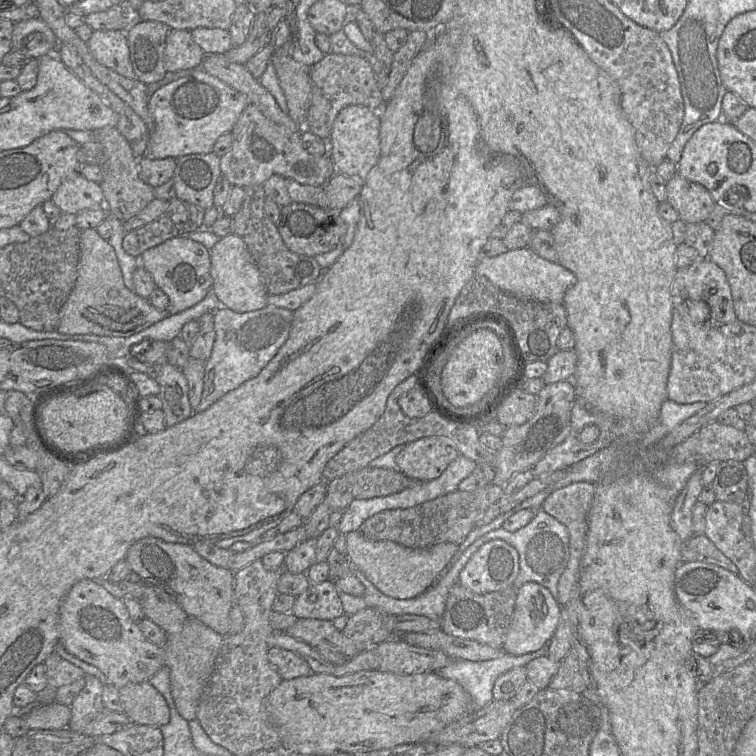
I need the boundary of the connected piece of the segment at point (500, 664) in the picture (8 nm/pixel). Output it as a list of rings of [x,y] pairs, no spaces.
[[[548,641],[541,649],[536,652],[524,655],[511,655],[504,652],[500,657],[486,661],[470,661],[465,659],[455,659],[449,666],[443,667],[434,673],[439,676],[454,680],[459,683],[464,690],[470,695],[474,710],[481,709],[493,701],[493,687],[496,679],[505,672],[515,667],[526,667],[533,659],[544,656],[548,653],[550,641]]]

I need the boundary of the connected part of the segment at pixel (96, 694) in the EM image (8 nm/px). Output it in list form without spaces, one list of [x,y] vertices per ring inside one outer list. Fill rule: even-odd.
[[[86,675],[86,684],[70,706],[71,718],[68,728],[84,733],[87,725],[104,709],[102,691],[105,681]]]

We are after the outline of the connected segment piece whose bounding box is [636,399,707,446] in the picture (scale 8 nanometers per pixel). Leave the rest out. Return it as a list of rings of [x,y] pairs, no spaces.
[[[665,400],[661,406],[660,416],[655,425],[639,440],[641,446],[654,445],[676,426],[707,406],[705,402],[678,404],[672,400]]]

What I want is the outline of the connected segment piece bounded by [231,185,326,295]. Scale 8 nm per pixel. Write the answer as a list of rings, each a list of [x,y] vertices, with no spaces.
[[[252,185],[245,189],[245,196],[239,211],[231,217],[232,234],[241,237],[255,262],[268,294],[284,294],[293,289],[320,280],[323,270],[315,257],[290,251],[282,240],[276,224],[264,213],[265,192],[263,185]]]

